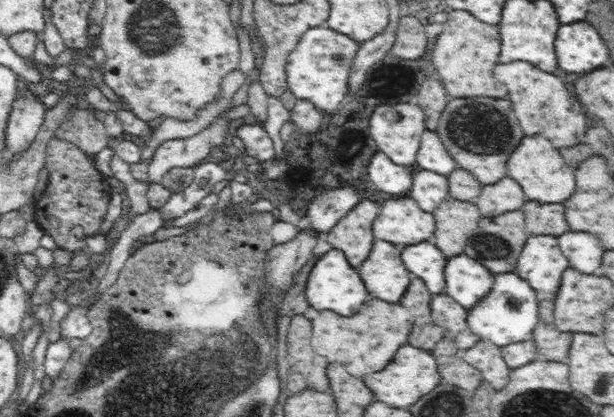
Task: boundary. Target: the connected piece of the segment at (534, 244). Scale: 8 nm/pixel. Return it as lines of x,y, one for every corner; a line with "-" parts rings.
529,235
518,259
515,272
529,282
531,289
547,295
561,287
561,277
570,267
557,238
552,235

